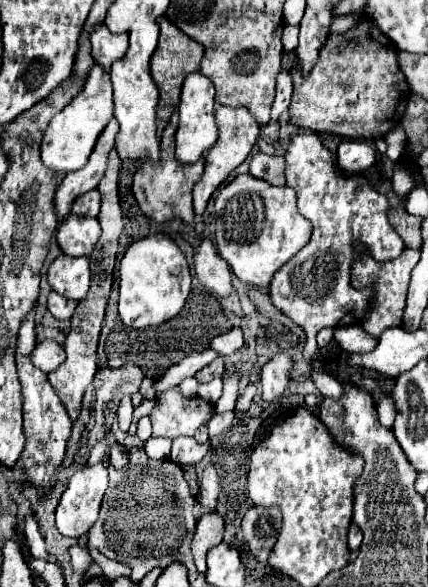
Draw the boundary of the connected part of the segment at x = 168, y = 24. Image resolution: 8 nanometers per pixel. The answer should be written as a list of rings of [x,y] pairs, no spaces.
[[[162,17],[158,21],[158,25],[160,25],[160,37],[158,37],[158,47],[152,55],[152,77],[154,77],[154,81],[160,89],[158,119],[168,121],[172,117],[172,113],[176,111],[176,107],[178,107],[180,91],[182,91],[182,83],[184,83],[186,75],[200,69],[200,61],[204,57],[204,47],[200,43],[196,43],[194,39],[190,39],[180,29],[176,29],[176,25],[172,21],[168,21],[166,17]]]

